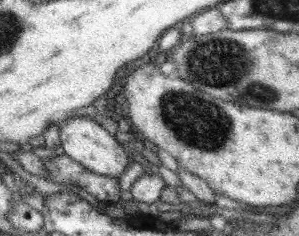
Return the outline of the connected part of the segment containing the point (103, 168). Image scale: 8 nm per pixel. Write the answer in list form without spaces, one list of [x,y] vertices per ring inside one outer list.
[[[74,116],[59,122],[58,137],[60,147],[64,150],[63,154],[88,171],[118,178],[119,174],[128,166],[126,152],[122,150],[120,143],[88,116]]]

